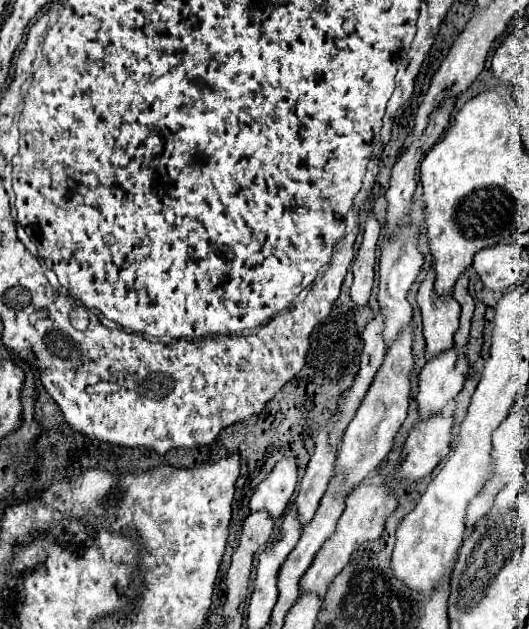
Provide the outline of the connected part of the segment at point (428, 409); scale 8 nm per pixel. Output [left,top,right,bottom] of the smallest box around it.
[418,347,468,417]

